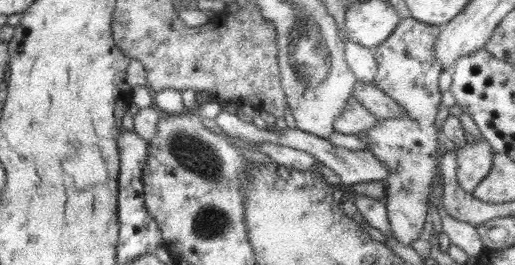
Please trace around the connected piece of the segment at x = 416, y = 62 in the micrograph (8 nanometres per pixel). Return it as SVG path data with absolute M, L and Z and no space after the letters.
M413 17L401 19L395 30L387 37L385 42L379 46L371 47L373 56L378 64L374 84L377 85L385 94L388 94L399 107L405 108L405 116L401 118L379 119L377 126L367 130L367 144L369 151L379 159L389 169L389 178L385 181L384 203L388 214L388 221L393 232L394 238L406 246L411 246L419 240L421 230L427 218L429 210L429 198L431 195L431 182L436 177L438 171L437 151L439 150L439 139L443 138L435 126L437 113L442 106L442 94L439 91L439 76L444 70L442 62L438 61L434 50L438 41L441 26L435 26L421 22Z

